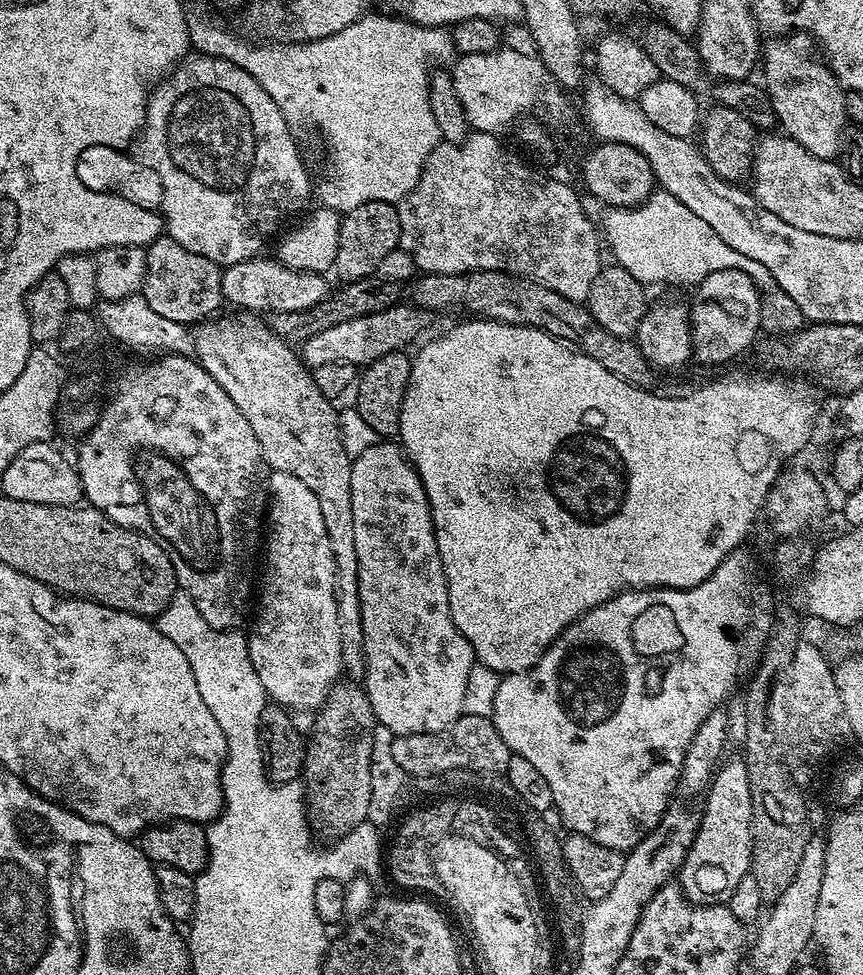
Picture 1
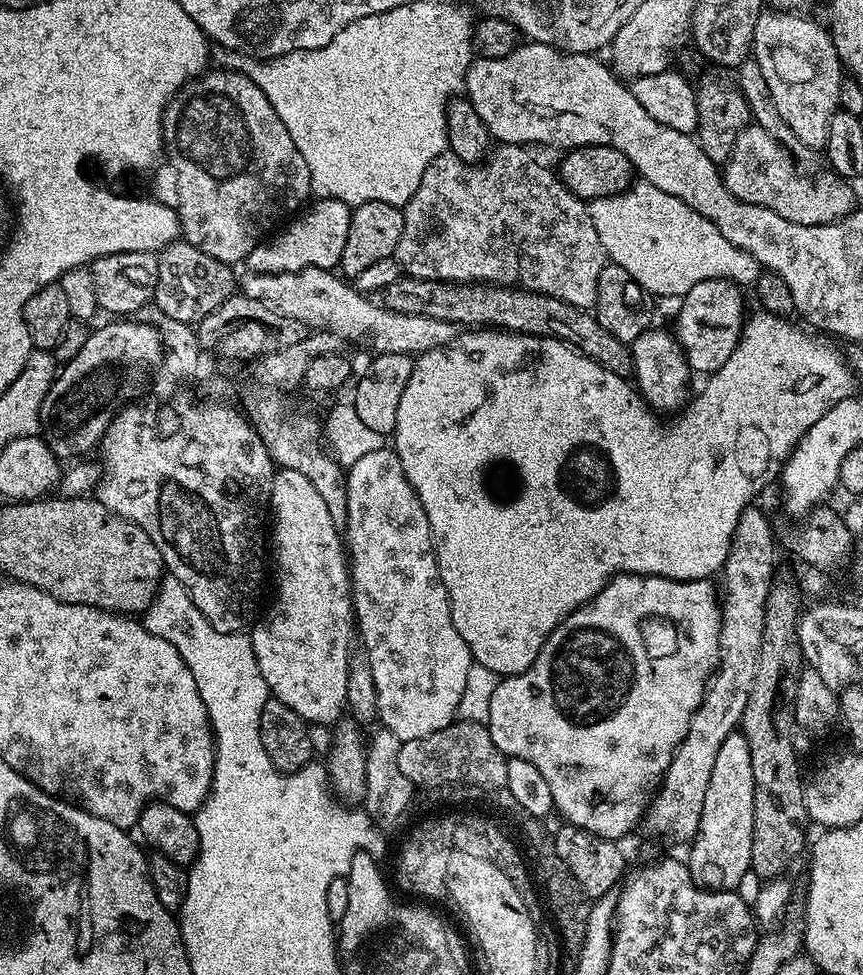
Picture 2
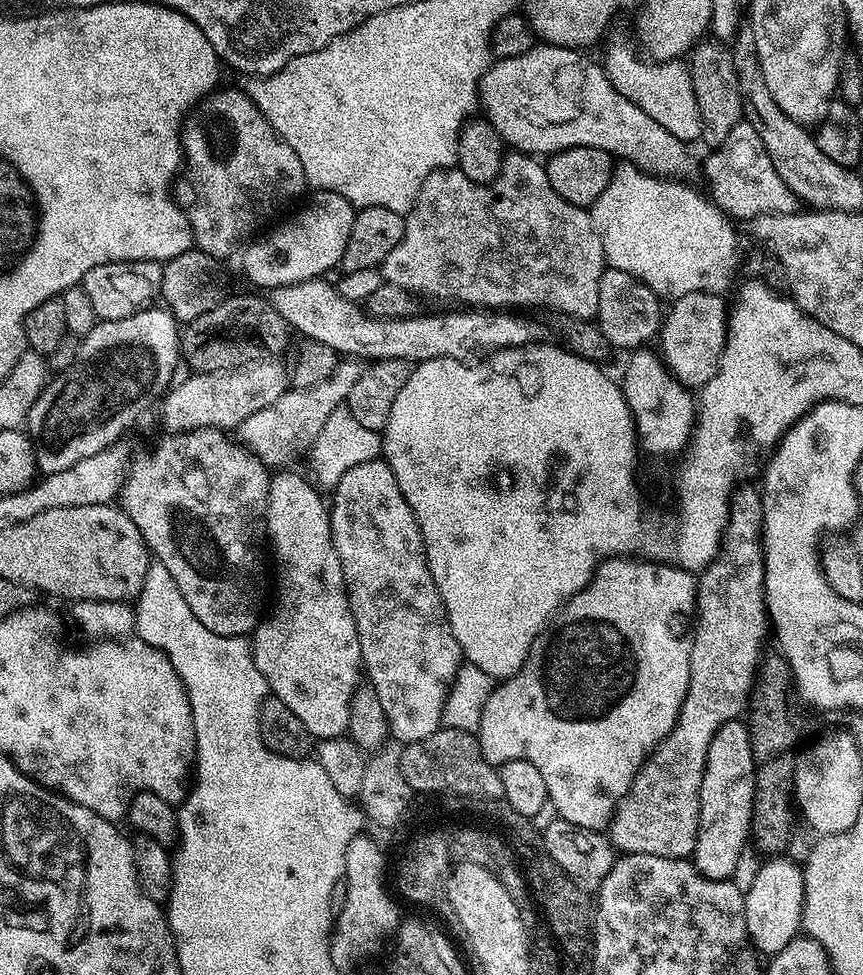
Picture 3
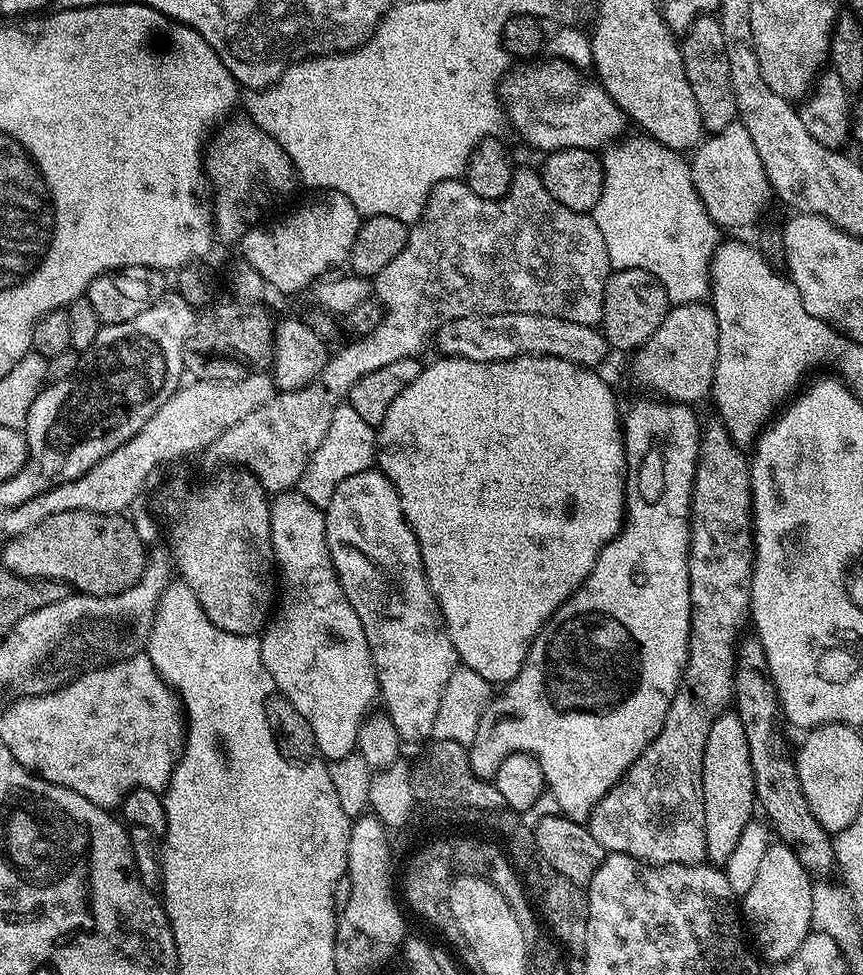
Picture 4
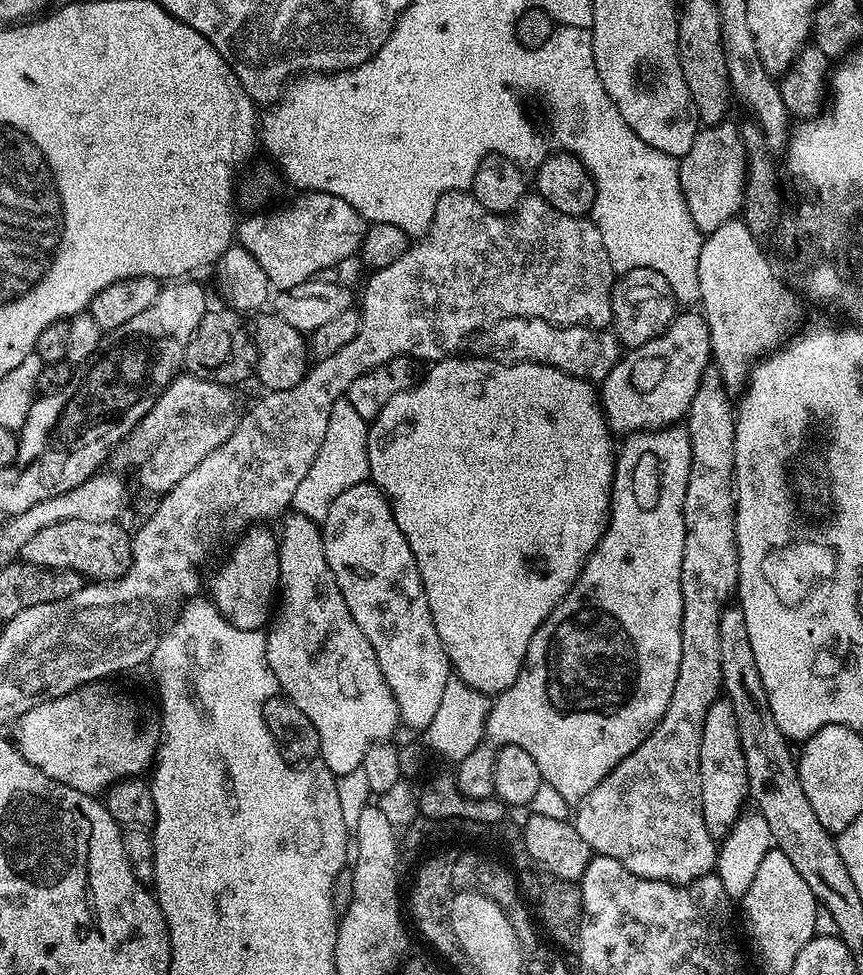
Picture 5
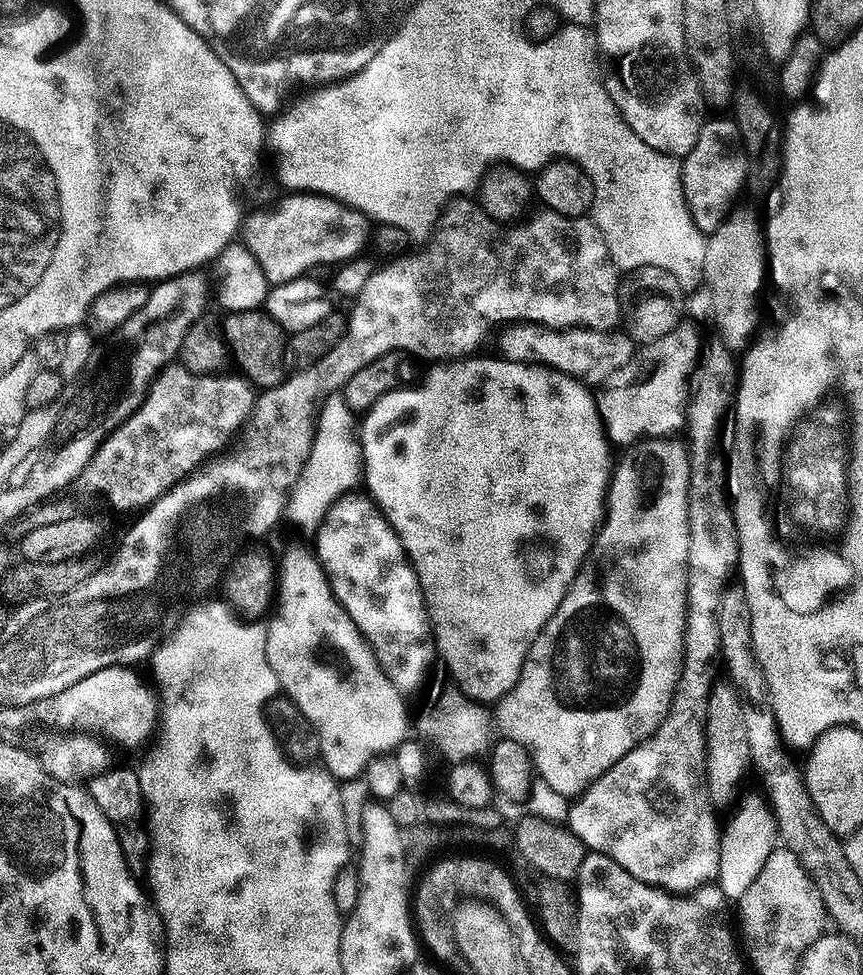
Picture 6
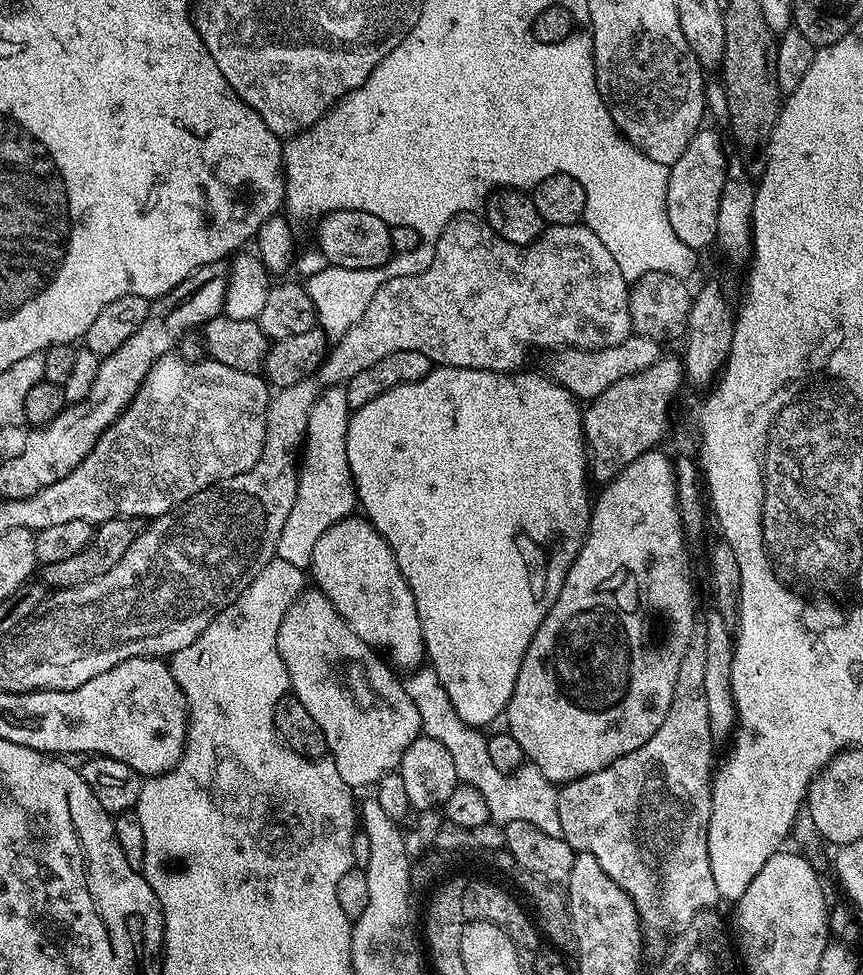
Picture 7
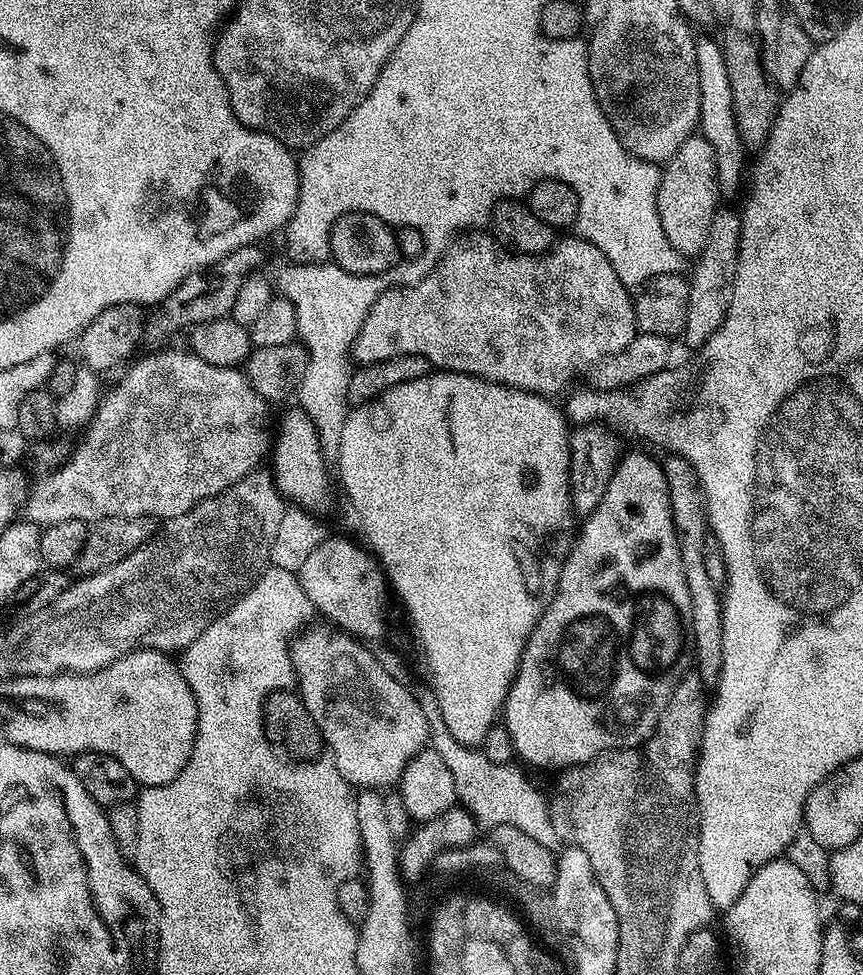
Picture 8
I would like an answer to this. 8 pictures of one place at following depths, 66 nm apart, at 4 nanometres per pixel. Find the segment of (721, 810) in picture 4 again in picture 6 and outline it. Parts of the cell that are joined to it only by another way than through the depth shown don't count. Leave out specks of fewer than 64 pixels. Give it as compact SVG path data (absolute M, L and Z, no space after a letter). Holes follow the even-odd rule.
M727 682L713 683L710 702L706 706L704 782L708 790L708 798L716 806L728 803L731 805L737 799L736 791L740 788L740 779L744 776L744 768L746 772L746 767L750 762L740 705L740 696L737 695L736 689L731 684Z

